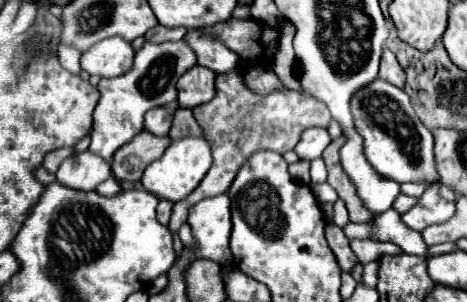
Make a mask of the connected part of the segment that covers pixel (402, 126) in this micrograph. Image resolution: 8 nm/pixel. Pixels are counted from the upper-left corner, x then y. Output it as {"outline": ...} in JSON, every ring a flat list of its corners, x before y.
{"outline":[[376,79,374,85,368,85,356,93,352,101,352,113,358,131,364,137,366,157,382,177,388,177,396,183,440,183,434,157,434,137,422,125,422,121,418,121,404,89]]}

